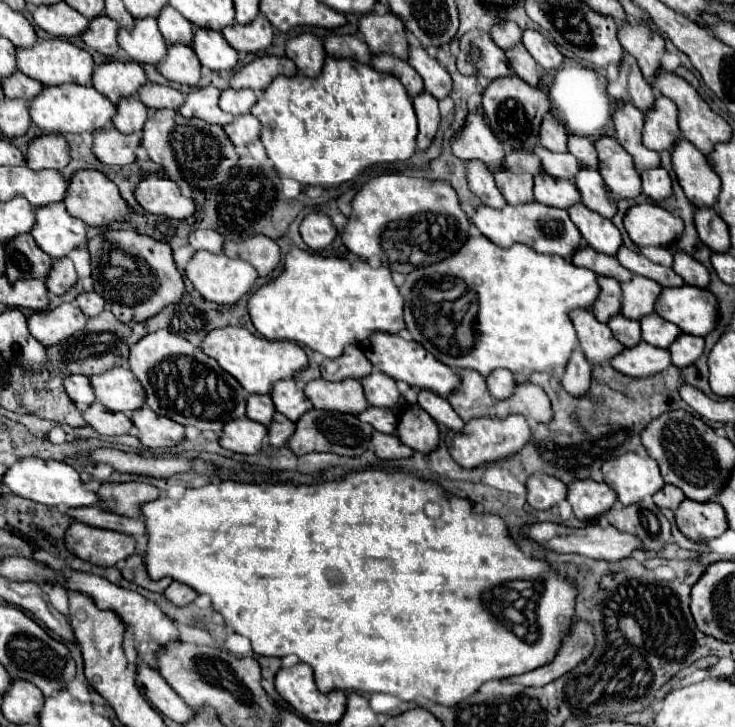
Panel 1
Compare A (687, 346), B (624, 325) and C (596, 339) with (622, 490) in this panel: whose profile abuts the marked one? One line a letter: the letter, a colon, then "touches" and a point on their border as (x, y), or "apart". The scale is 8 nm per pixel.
A: apart
B: apart
C: apart

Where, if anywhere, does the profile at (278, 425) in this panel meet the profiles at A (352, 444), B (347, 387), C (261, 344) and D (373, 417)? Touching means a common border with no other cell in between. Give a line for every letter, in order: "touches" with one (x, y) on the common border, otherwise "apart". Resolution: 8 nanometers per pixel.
A: touches (292, 433)
B: apart
C: apart
D: apart

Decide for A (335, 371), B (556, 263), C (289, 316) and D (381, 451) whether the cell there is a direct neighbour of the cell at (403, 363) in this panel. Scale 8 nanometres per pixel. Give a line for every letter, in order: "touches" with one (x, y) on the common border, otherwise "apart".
A: touches (366, 357)
B: touches (433, 354)
C: touches (380, 332)
D: apart

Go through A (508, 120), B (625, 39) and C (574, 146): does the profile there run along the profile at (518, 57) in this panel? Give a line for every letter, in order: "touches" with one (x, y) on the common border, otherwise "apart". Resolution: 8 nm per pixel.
A: touches (526, 81)
B: apart
C: apart

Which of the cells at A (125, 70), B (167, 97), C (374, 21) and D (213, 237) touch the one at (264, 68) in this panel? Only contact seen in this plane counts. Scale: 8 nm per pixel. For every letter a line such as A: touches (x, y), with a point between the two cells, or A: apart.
A: apart
B: apart
C: apart
D: apart

